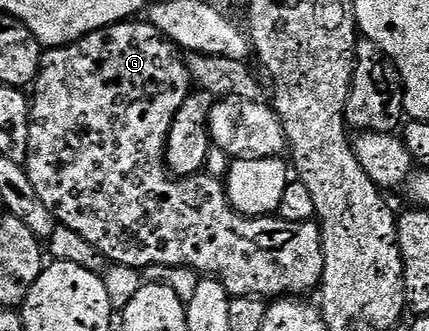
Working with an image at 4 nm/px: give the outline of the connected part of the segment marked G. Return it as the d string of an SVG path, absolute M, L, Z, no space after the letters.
M121 22L107 24L93 32L87 32L81 40L58 48L48 48L41 55L40 71L30 88L30 107L28 109L28 162L26 171L28 180L34 186L38 198L50 210L53 221L63 227L74 230L74 234L82 234L90 246L97 248L105 261L122 267L132 267L141 270L150 266L191 268L197 274L207 274L224 285L229 297L237 298L304 298L307 292L315 293L320 287L322 270L324 269L324 251L320 241L319 223L286 222L275 215L246 217L237 212L228 200L228 190L223 183L207 182L208 184L192 184L188 178L173 178L164 163L164 144L168 140L168 132L174 123L174 114L186 102L190 95L190 77L188 65L181 49L168 40L150 23L132 24L136 22Z

